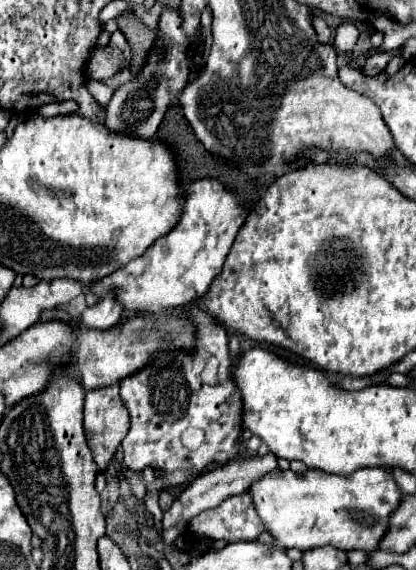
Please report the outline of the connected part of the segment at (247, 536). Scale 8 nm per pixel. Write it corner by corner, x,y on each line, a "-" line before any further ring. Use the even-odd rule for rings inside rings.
245,491
241,495
233,495
219,503
213,509
201,511
189,521
187,533
199,541
199,539
211,539
211,541
253,541
265,531
265,525
261,523
257,511
253,509
251,495

